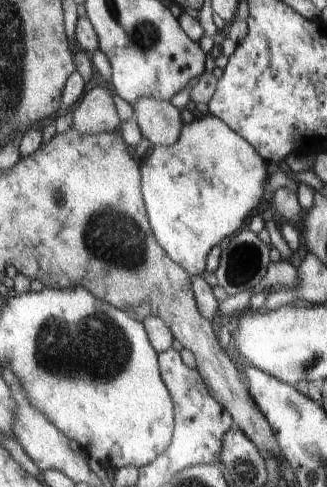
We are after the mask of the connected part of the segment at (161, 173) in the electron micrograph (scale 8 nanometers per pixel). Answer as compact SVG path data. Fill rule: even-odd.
M208 113L205 116L197 115L190 123L183 125L179 140L169 146L153 146L149 153L142 159L141 170L143 178L143 191L148 215L152 223L152 227L161 246L174 258L181 266L184 266L191 275L201 275L206 270L208 264L208 254L217 244L221 244L223 238L233 237L237 232L246 226L249 218L252 216L253 208L259 204L259 198L263 194L261 184L265 182L267 176L267 168L265 162L259 158L259 153L255 147L239 133L234 131L224 120L217 118L215 115Z

